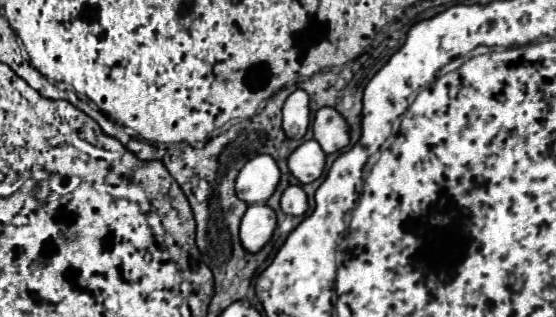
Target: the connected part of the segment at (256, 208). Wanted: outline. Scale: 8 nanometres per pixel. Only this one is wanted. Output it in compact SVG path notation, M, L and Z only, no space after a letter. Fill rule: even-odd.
M252 204L240 224L240 240L246 252L260 252L276 230L276 214L266 204Z

